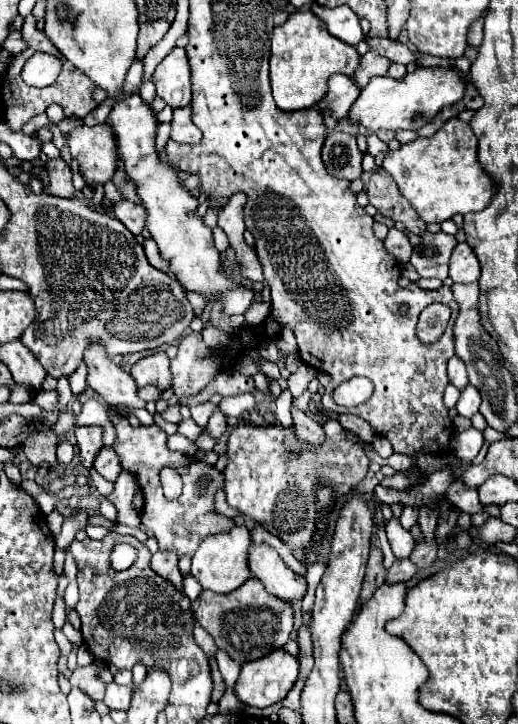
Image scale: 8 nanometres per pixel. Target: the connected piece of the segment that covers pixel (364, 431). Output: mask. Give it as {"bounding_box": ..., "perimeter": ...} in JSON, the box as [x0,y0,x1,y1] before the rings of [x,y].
{"bounding_box":[338,415,376,443],"perimeter":[[[340,415],[338,421],[340,421],[340,425],[342,425],[344,429],[354,431],[354,433],[360,435],[362,441],[366,441],[366,443],[372,443],[374,437],[376,437],[374,431],[372,431],[372,427],[370,427],[370,423],[368,423],[366,419],[358,417],[358,415]]]}

